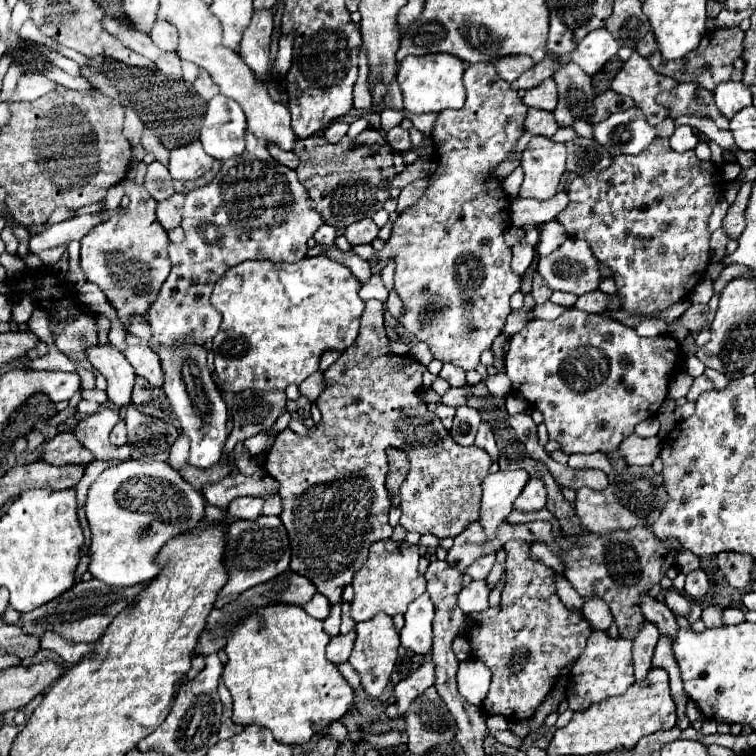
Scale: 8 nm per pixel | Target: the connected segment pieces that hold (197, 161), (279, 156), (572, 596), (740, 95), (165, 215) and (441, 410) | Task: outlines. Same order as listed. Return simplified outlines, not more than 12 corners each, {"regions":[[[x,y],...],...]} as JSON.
{"regions":[[[191,142],[171,150],[175,180],[197,180],[211,170],[213,156]],[[267,144],[269,154],[283,166],[297,168],[299,160],[293,150],[281,150]],[[557,576],[557,594],[567,608],[581,612],[583,598],[567,578]],[[721,82],[715,106],[733,118],[751,104],[751,92],[743,82]],[[185,194],[159,202],[157,220],[165,230],[181,226]],[[439,404],[435,414],[443,426],[449,430],[455,408]]]}

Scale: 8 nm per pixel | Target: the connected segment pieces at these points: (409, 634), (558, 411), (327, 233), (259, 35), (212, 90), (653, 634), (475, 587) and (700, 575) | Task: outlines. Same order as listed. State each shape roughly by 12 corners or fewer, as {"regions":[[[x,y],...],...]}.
{"regions":[[[427,592],[409,604],[401,644],[431,652],[435,608]],[[567,308],[505,358],[565,454],[603,452],[655,416],[671,336]],[[323,226],[313,236],[317,244],[333,244],[337,230]],[[253,14],[237,54],[261,82],[269,78],[273,16]],[[203,70],[193,82],[197,94],[207,102],[219,94],[217,84]],[[645,622],[633,640],[637,680],[649,674],[659,630]],[[473,580],[459,594],[463,614],[489,608],[485,580]],[[703,570],[687,574],[685,592],[703,600],[709,592],[709,578]]]}

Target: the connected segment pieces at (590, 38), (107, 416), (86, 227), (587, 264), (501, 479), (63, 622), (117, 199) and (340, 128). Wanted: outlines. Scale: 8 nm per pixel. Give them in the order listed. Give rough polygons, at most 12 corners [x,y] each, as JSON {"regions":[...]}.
{"regions":[[[605,30],[589,32],[573,62],[595,76],[619,50]],[[101,408],[75,426],[77,440],[95,460],[129,458],[129,446],[111,446],[120,413]],[[79,214],[29,238],[29,252],[53,268],[99,214]],[[567,238],[537,270],[551,290],[577,296],[603,280],[589,242]],[[525,470],[483,480],[479,524],[493,540],[527,484]],[[77,582],[21,614],[27,634],[47,630],[97,642],[147,586]],[[123,184],[109,188],[105,210],[115,210],[125,196]],[[341,120],[329,126],[323,136],[335,144],[347,134],[349,122]]]}

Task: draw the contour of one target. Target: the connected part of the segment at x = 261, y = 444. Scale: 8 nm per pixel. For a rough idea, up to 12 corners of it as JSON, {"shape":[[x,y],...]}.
{"shape":[[261,432],[243,442],[243,448],[257,456],[267,444],[269,434]]}

